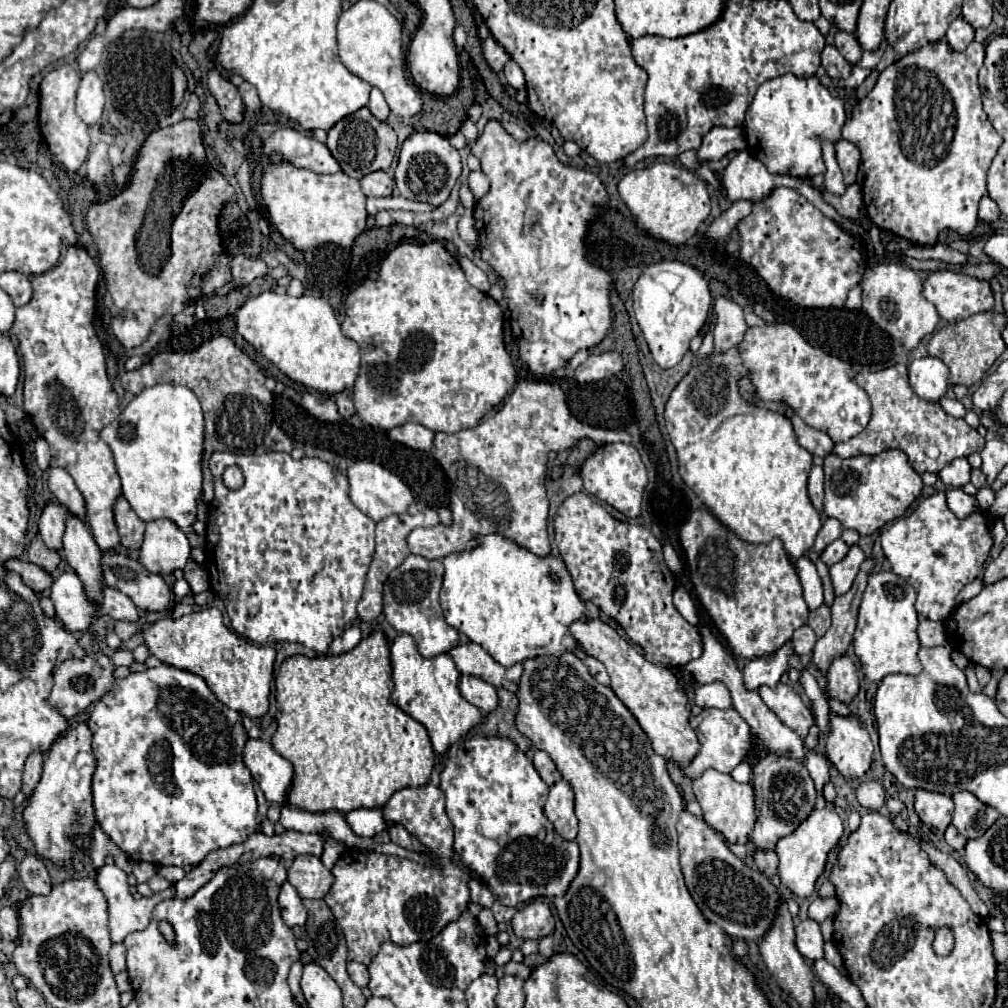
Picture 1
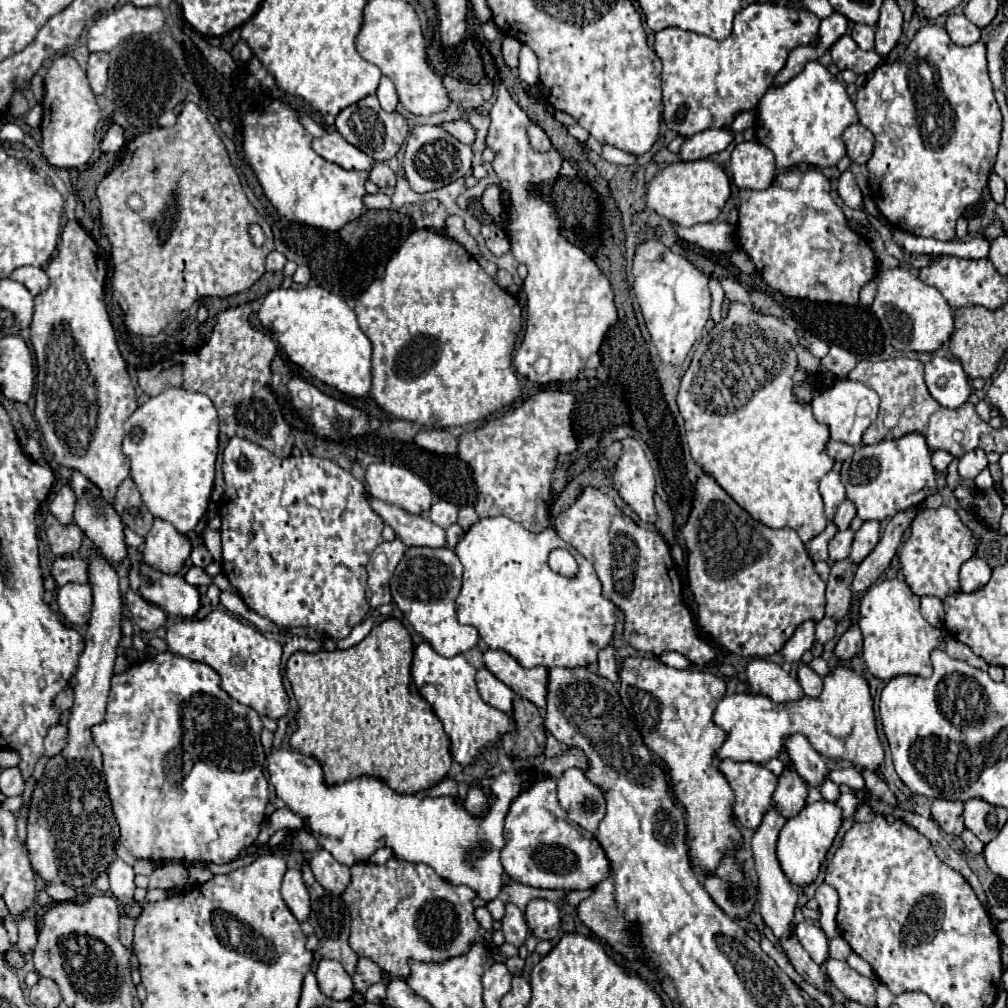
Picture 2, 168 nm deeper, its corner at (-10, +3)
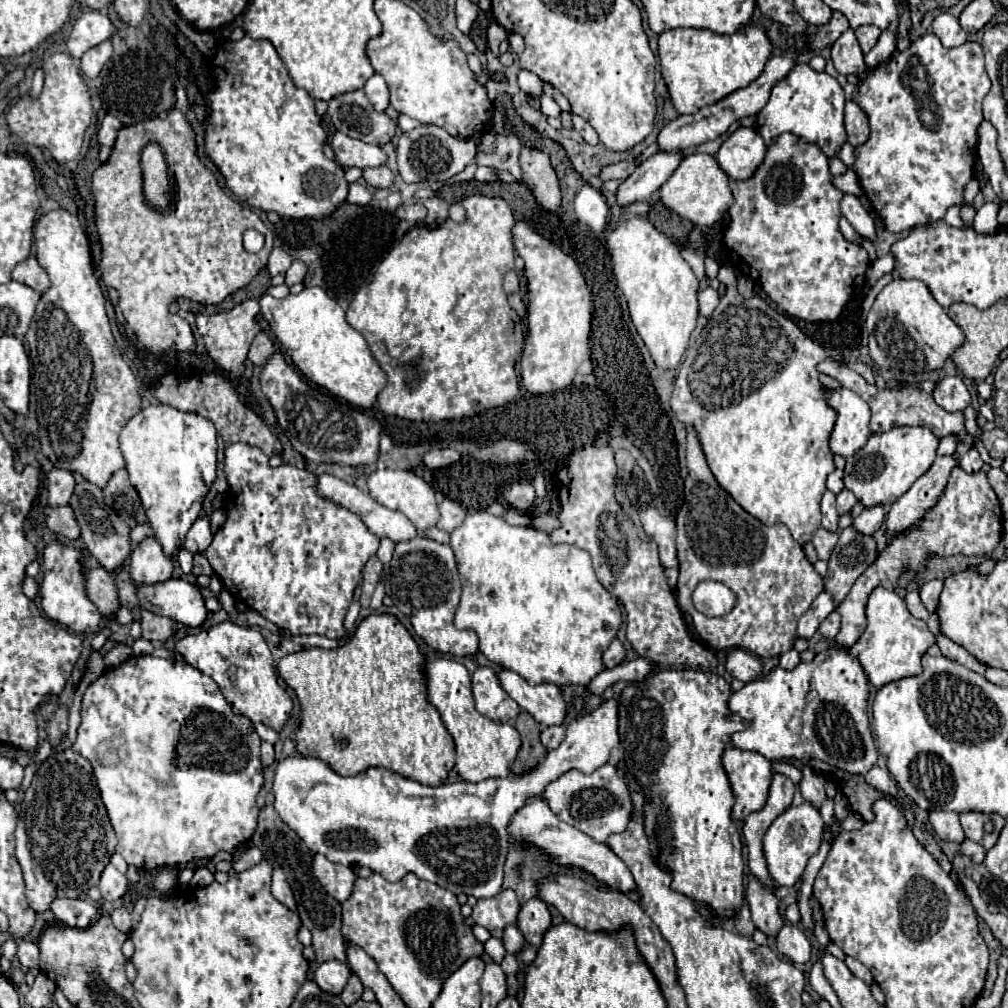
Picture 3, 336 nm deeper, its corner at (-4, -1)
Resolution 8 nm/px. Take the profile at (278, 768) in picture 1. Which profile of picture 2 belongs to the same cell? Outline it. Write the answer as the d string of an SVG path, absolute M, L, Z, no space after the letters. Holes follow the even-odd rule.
M570 746L554 758L532 758L512 770L484 776L478 784L492 802L486 804L482 816L472 816L464 808L462 798L400 794L376 776L360 776L344 784L326 784L318 760L294 750L276 750L266 760L276 794L284 800L286 808L304 820L304 830L340 864L352 866L366 862L378 848L386 846L394 858L428 864L440 878L448 880L448 884L464 884L486 902L494 900L502 890L504 868L500 864L500 852L504 848L504 818L512 800L520 796L534 778L560 778L572 766L588 768L588 758L576 746Z

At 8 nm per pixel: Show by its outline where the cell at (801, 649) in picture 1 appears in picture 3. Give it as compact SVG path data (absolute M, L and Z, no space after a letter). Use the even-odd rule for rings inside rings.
M834 610L834 612L832 612L832 614L828 614L828 618L820 624L818 632L820 632L824 638L834 640L834 636L838 634L838 630L840 630L840 614Z

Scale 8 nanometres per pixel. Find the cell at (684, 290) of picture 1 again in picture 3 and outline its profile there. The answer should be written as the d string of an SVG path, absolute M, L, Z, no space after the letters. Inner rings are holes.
M630 218L608 236L614 278L622 288L632 324L642 336L658 368L680 366L690 334L698 324L698 278L680 256L678 246L660 234L646 218Z

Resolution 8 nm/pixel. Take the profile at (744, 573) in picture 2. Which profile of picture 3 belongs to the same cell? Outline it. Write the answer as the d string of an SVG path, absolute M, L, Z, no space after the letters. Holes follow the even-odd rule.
M688 430L688 456L686 458L688 458L690 474L686 478L684 504L676 516L678 560L680 560L680 578L676 586L678 606L692 616L696 634L702 638L702 642L706 642L716 652L728 652L732 648L740 648L760 658L780 656L794 646L794 638L796 638L794 632L796 632L798 618L810 608L816 596L824 590L822 576L806 560L802 546L790 536L784 524L764 526L760 520L756 520L746 510L742 510L724 488L720 488L720 484L716 482L716 478L712 476L706 464L706 458L702 454L696 434L690 430ZM704 580L718 580L736 594L736 604L728 614L720 618L708 618L694 608L692 592Z

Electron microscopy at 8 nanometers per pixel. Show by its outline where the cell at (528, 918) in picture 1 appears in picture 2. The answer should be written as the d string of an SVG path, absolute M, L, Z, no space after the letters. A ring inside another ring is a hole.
M530 900L526 908L526 922L538 940L556 940L560 932L560 912L550 900Z

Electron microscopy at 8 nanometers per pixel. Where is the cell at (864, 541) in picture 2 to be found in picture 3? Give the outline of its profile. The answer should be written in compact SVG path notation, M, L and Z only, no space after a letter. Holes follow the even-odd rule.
M878 506L878 508L868 508L864 510L852 524L852 528L856 532L860 532L862 536L872 536L884 522L884 508Z

